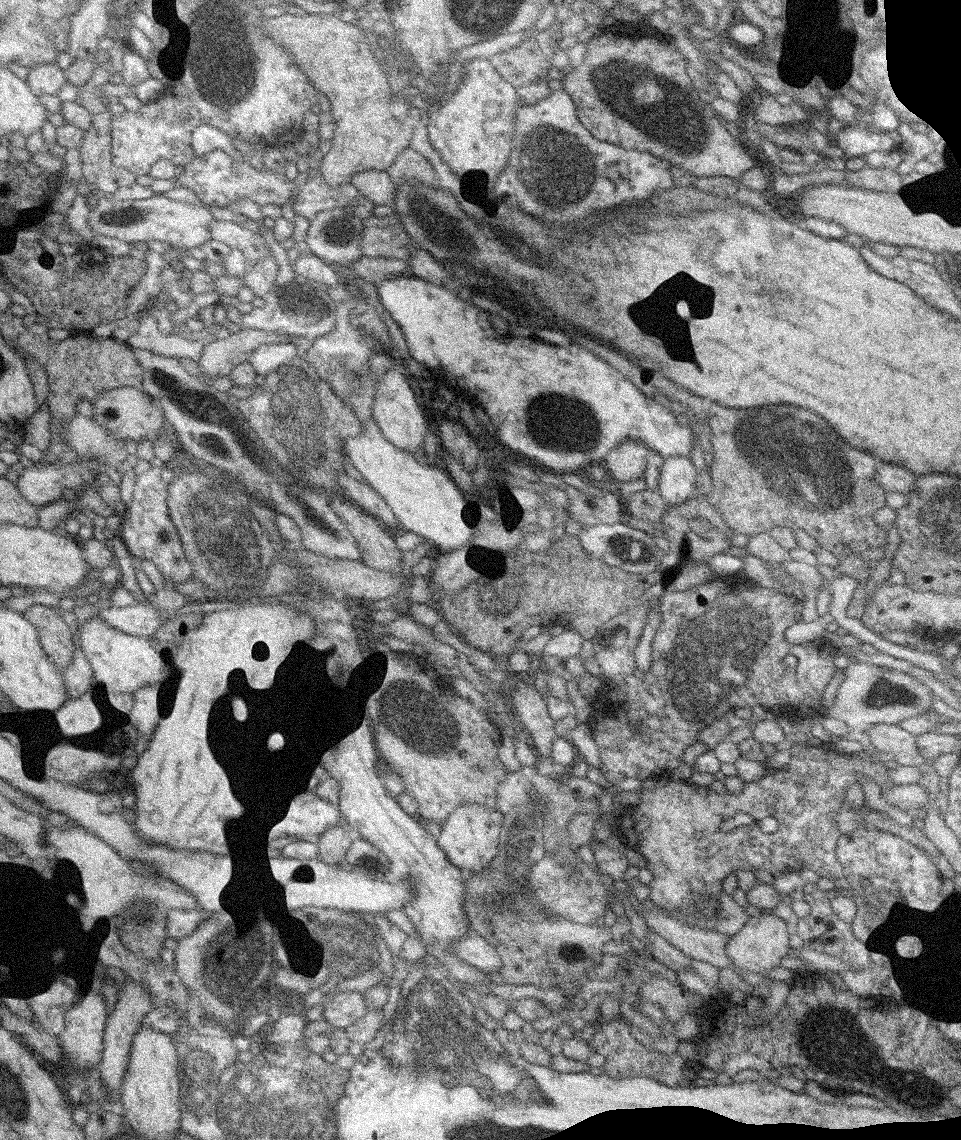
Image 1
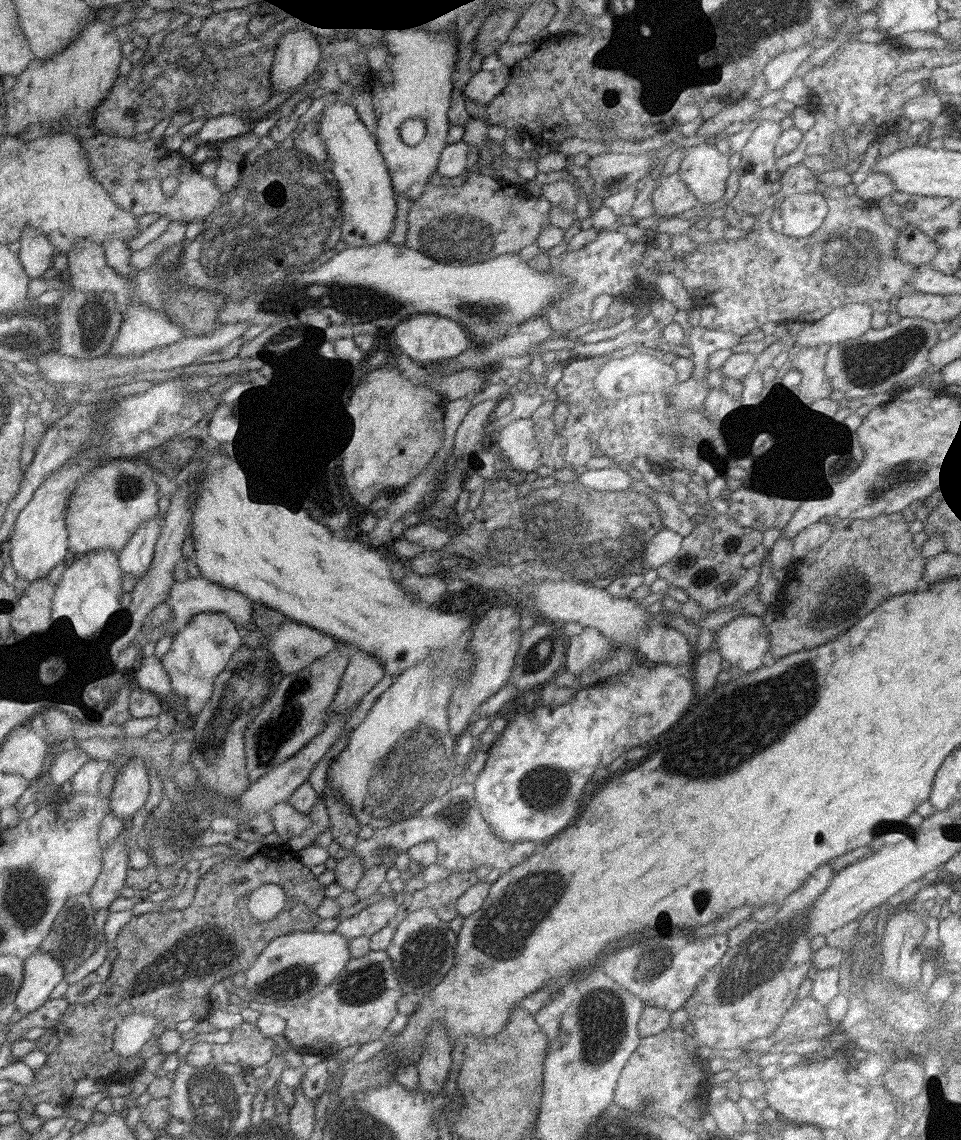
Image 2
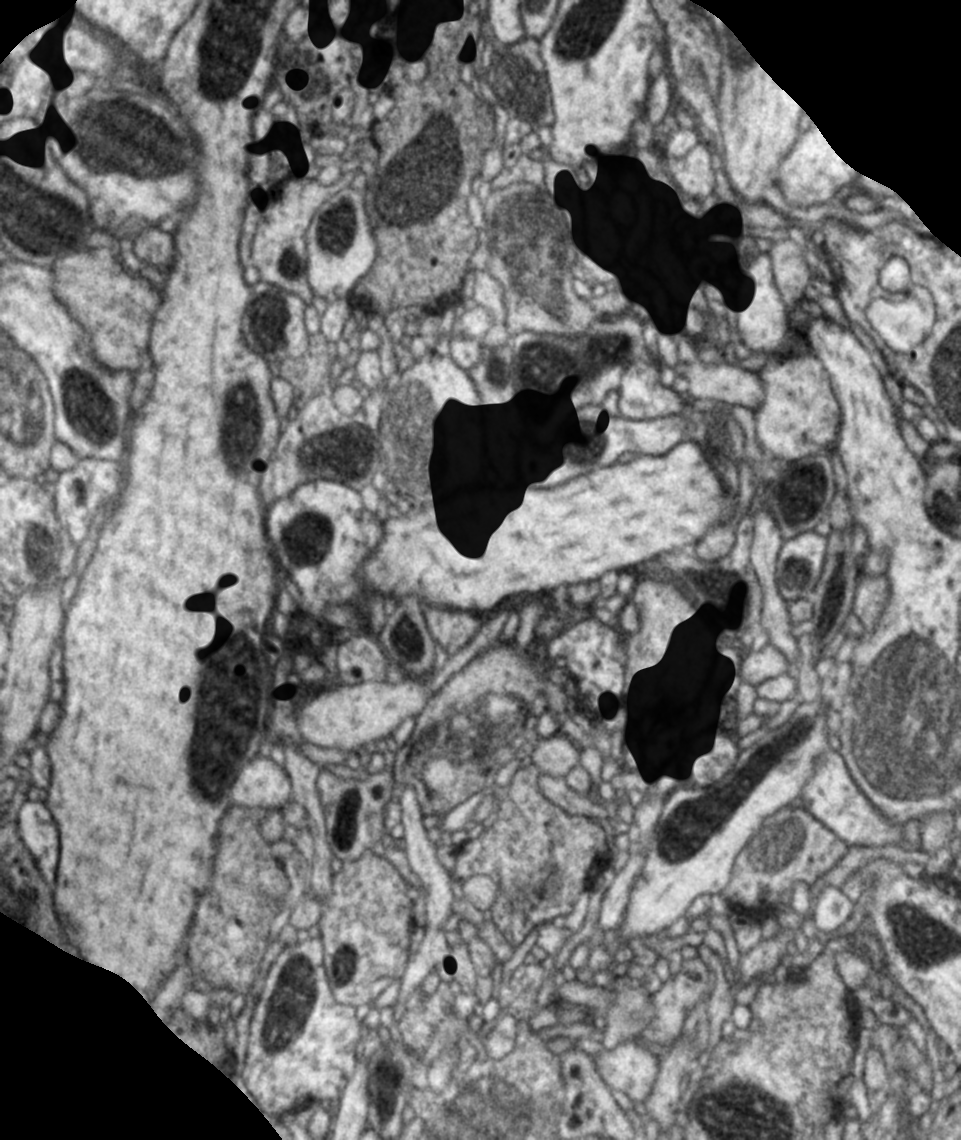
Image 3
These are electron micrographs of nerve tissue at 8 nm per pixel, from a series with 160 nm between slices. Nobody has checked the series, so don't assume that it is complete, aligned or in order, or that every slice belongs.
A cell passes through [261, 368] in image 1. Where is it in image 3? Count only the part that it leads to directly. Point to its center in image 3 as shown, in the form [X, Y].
[473, 324]

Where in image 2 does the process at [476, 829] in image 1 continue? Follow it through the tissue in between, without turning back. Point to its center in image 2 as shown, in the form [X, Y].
[428, 339]

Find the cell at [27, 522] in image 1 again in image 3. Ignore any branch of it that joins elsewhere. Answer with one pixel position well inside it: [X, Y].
[692, 174]

